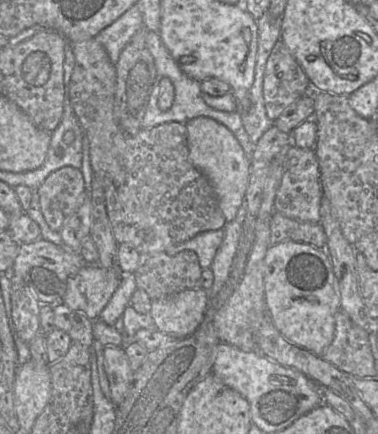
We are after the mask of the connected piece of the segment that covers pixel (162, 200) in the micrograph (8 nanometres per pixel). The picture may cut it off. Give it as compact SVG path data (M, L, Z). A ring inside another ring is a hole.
M94 38L86 41L71 43L75 56L75 67L71 76L69 85L70 101L74 113L86 135L89 144L89 158L94 178L100 180L104 187L107 215L111 223L115 240L118 244L127 243L133 246L141 255L154 252L165 252L170 246L185 242L197 234L224 228L227 221L219 206L217 195L207 177L191 162L189 158L189 149L187 141L187 129L184 123L168 122L157 125L151 129L141 129L136 135L128 136L120 128L114 115L115 87L116 87L116 67L106 52L105 48Z

